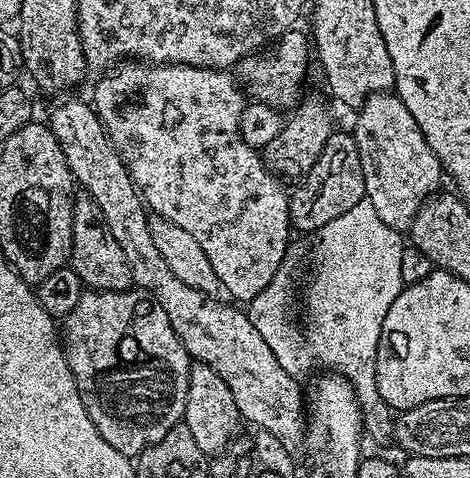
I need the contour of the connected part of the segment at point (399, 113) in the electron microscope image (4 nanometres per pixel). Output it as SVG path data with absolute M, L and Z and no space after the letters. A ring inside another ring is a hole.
M394 92L374 93L369 95L358 106L355 117L353 136L357 143L357 151L361 155L361 171L365 175L365 200L373 203L381 223L398 231L410 230L417 211L424 201L440 188L439 180L444 180L443 166L440 165L437 155L429 147L425 135L421 135L421 127L417 127L417 119L409 115L405 103Z

